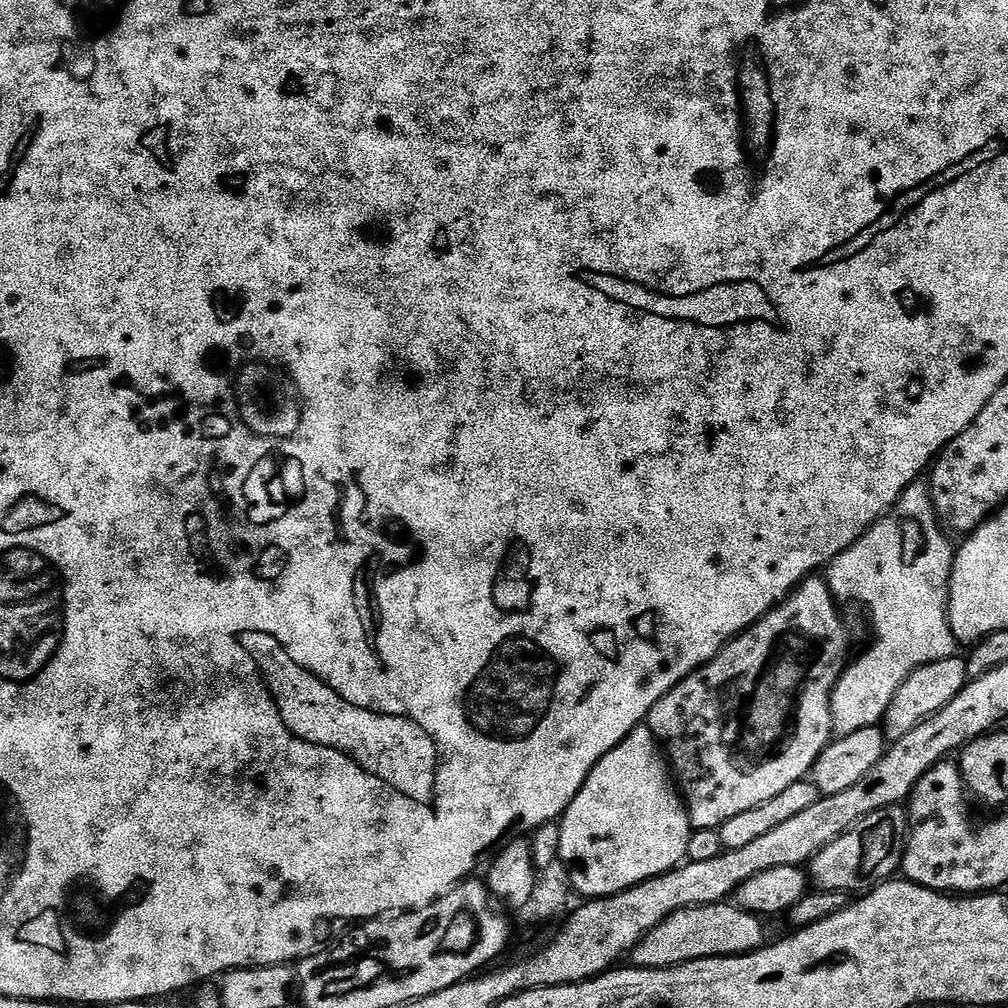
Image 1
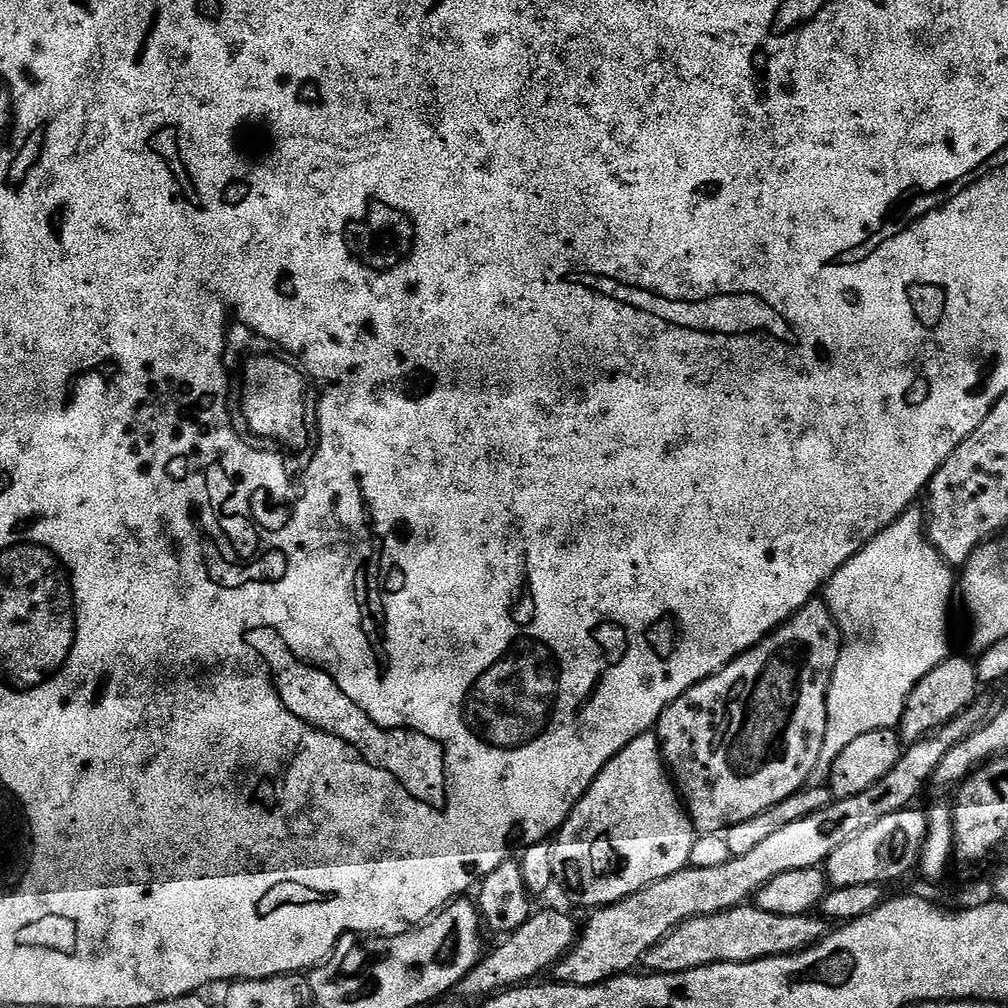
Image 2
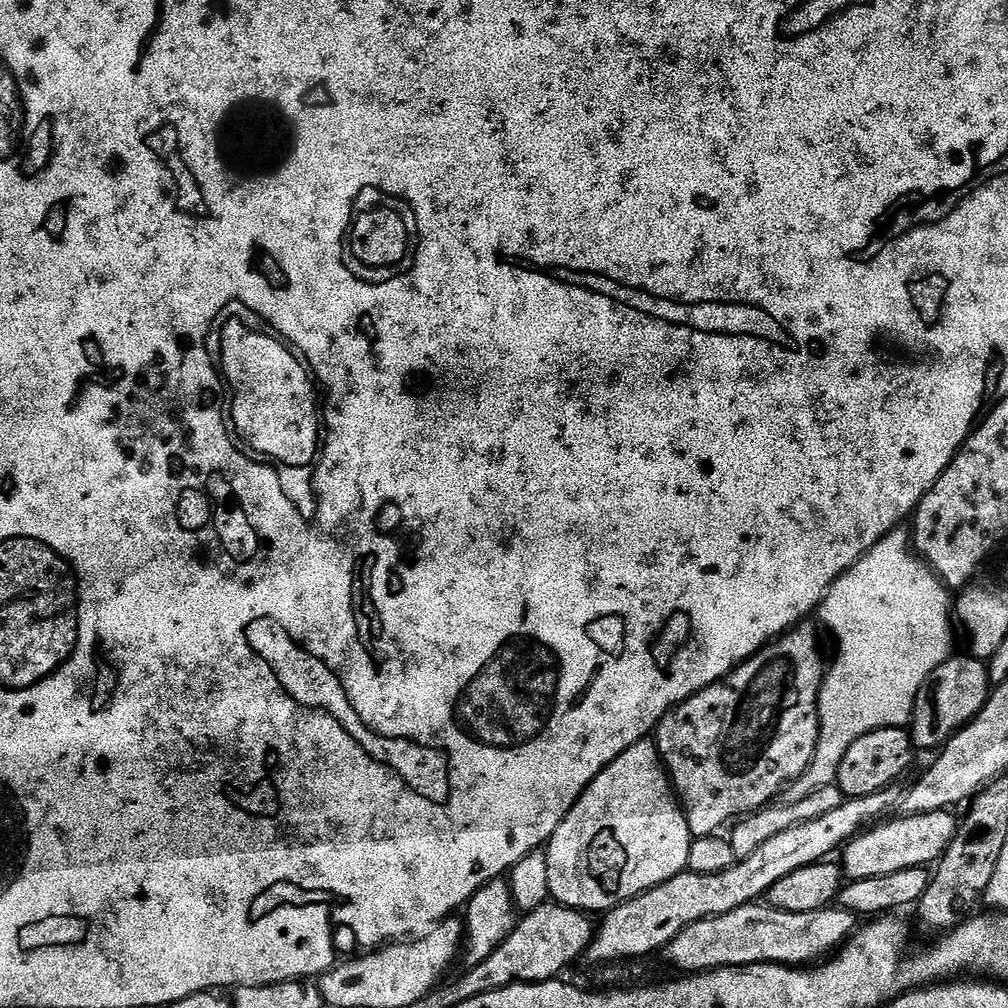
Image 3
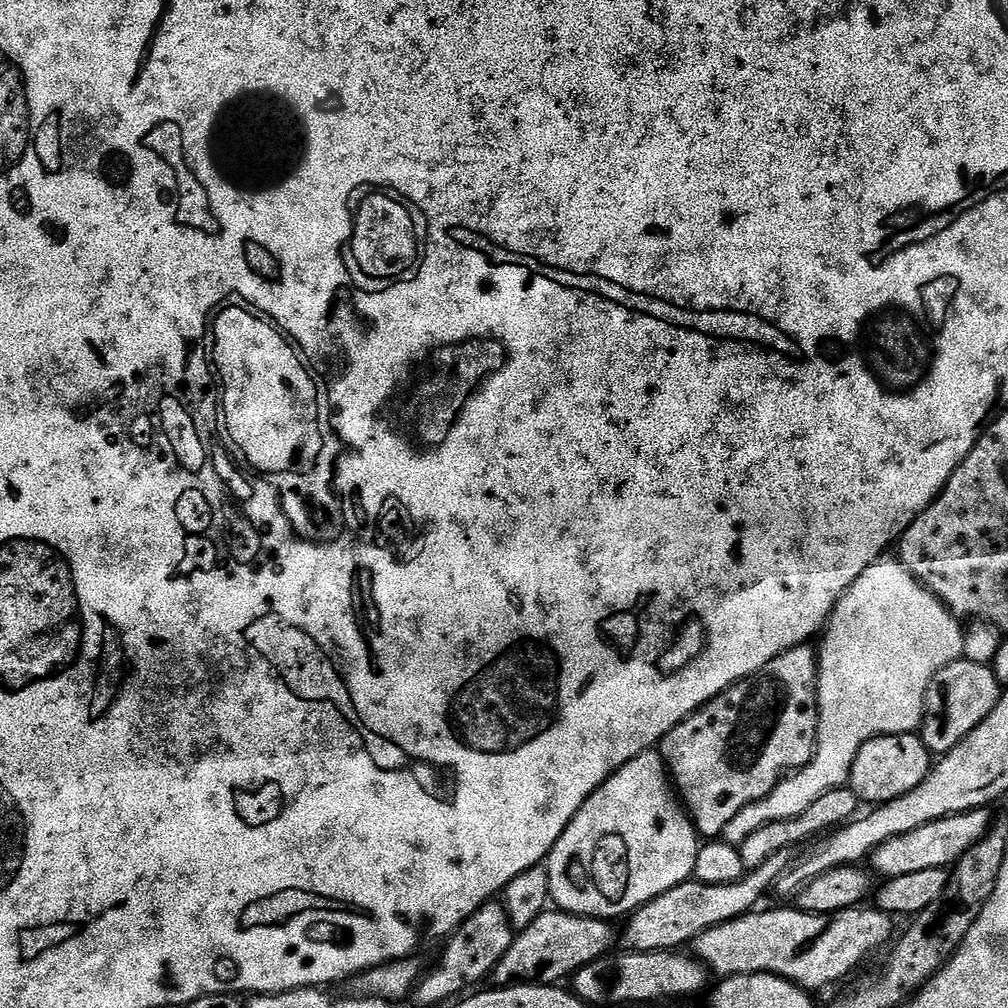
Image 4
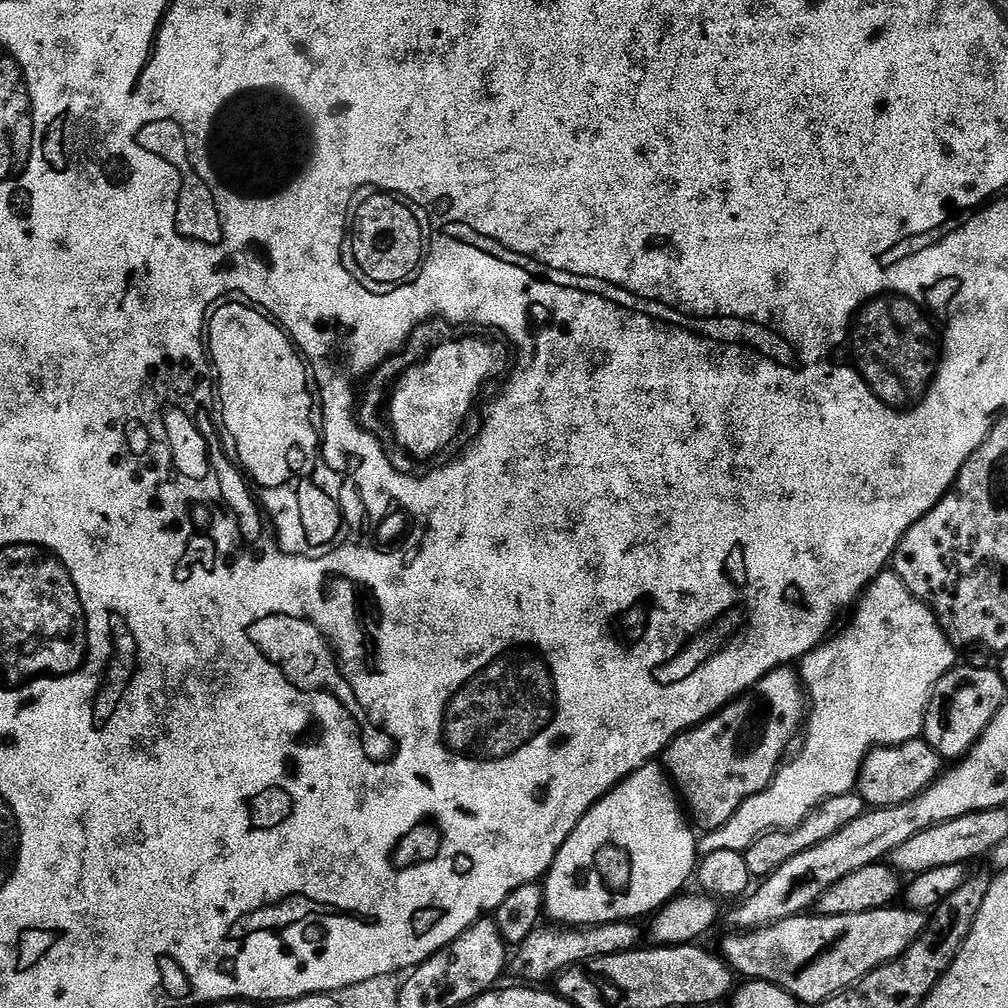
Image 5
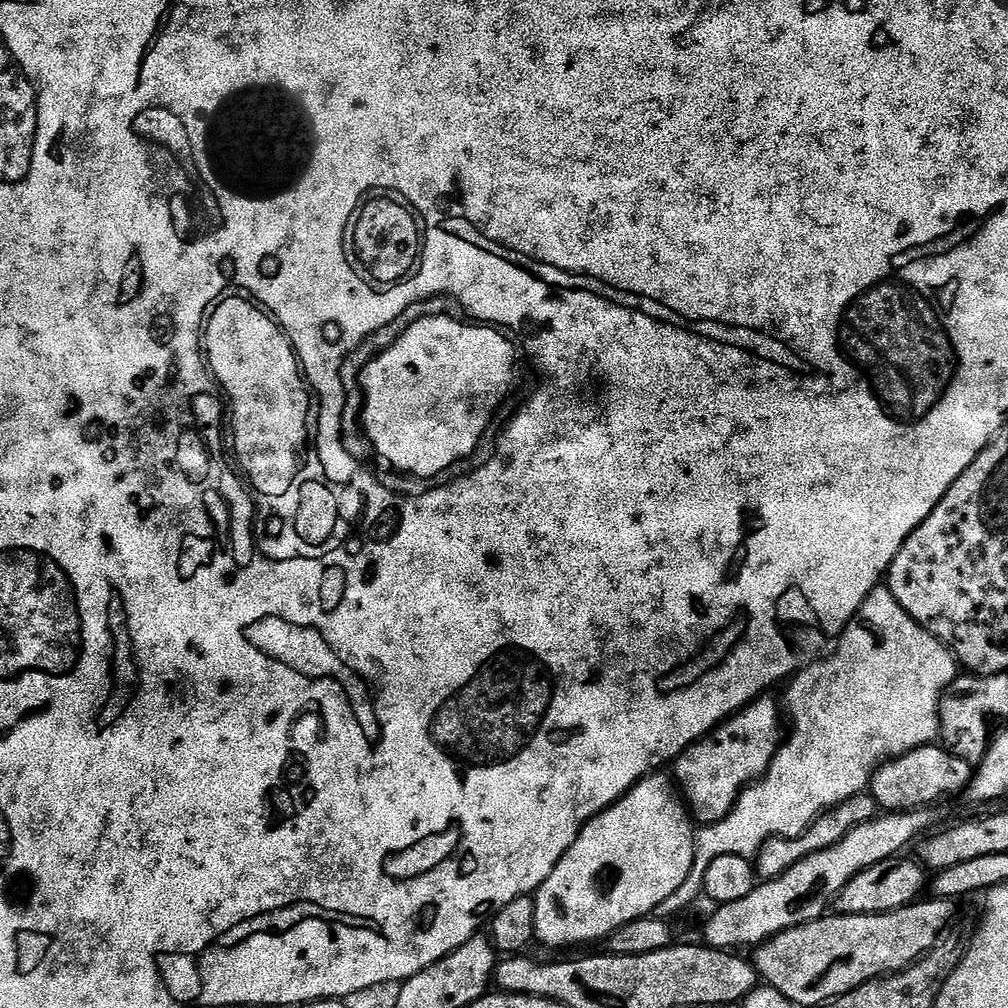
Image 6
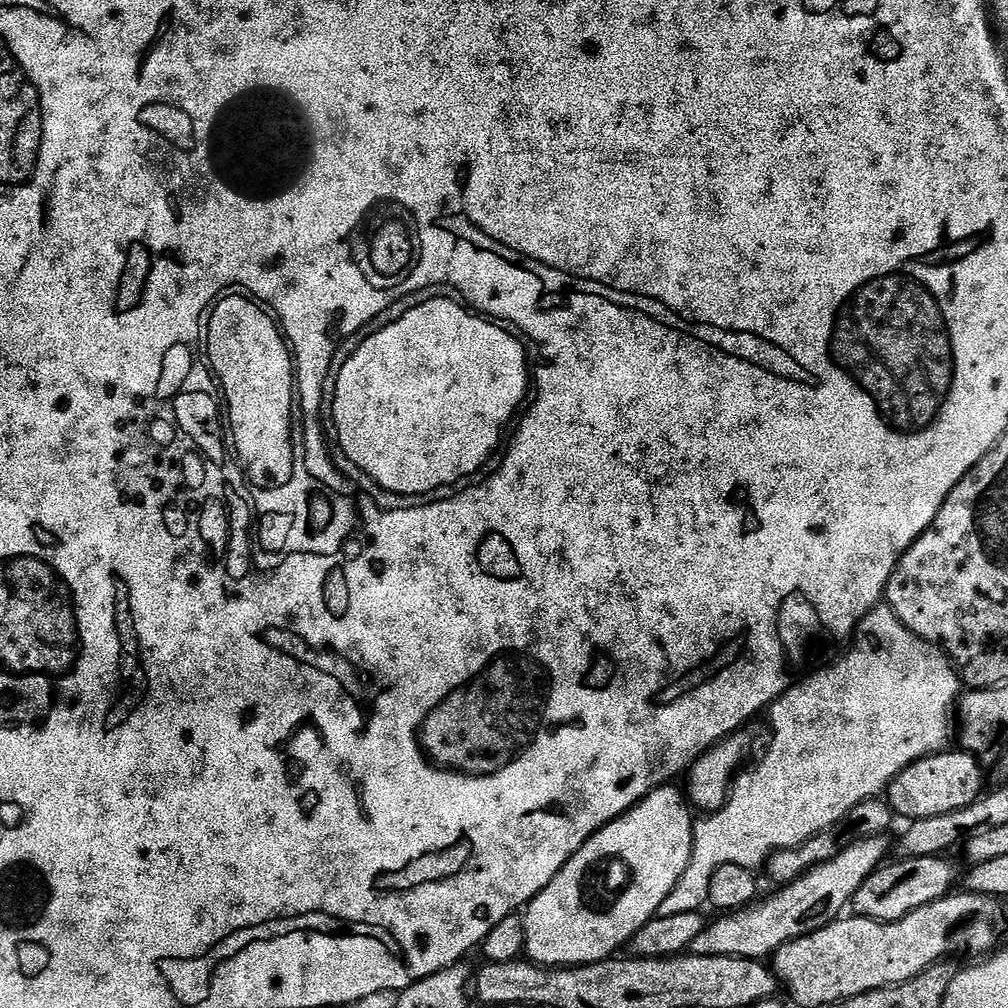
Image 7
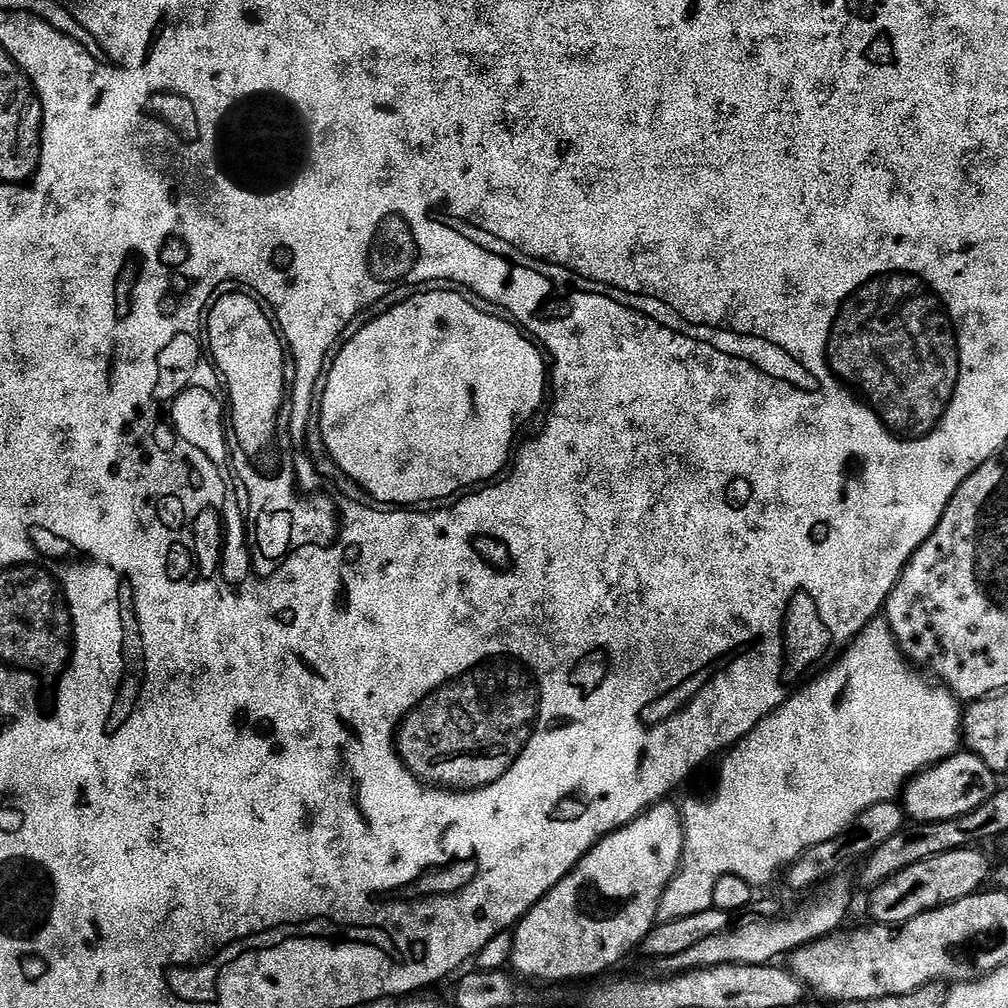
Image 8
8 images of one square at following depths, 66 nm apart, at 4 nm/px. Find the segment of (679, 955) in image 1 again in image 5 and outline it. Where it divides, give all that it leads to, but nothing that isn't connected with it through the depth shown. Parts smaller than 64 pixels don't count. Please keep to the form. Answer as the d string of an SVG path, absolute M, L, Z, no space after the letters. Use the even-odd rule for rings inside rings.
M889 906L862 914L842 914L839 918L805 914L774 922L765 928L755 928L753 932L733 931L728 934L732 936L721 942L718 952L737 977L744 976L740 978L745 981L761 980L773 984L795 996L801 1005L819 1006L826 998L857 984L878 966L897 960L919 938L925 927L925 913L915 912L907 906Z

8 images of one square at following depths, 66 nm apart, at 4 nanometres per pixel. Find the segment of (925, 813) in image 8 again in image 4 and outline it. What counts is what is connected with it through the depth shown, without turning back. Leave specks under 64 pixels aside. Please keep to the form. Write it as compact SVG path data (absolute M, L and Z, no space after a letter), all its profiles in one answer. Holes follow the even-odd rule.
M916 732L870 738L870 742L863 744L854 758L847 787L851 788L861 805L885 804L910 794L910 790L917 788L927 778L933 763L933 753L928 751Z

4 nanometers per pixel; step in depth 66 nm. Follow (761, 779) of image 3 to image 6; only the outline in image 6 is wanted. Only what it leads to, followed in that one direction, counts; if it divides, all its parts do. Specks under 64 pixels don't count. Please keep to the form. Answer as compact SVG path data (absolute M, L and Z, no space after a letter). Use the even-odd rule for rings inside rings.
M765 694L759 696L757 700L747 704L741 712L736 712L717 726L713 732L703 736L697 744L692 744L682 755L674 762L676 768L675 783L678 785L678 791L695 823L703 826L706 824L717 824L730 810L736 805L736 800L741 792L749 784L755 784L768 767L772 765L772 760L776 756L782 743L782 732L780 736L780 720L782 724L782 708L779 703L771 700L771 695Z

